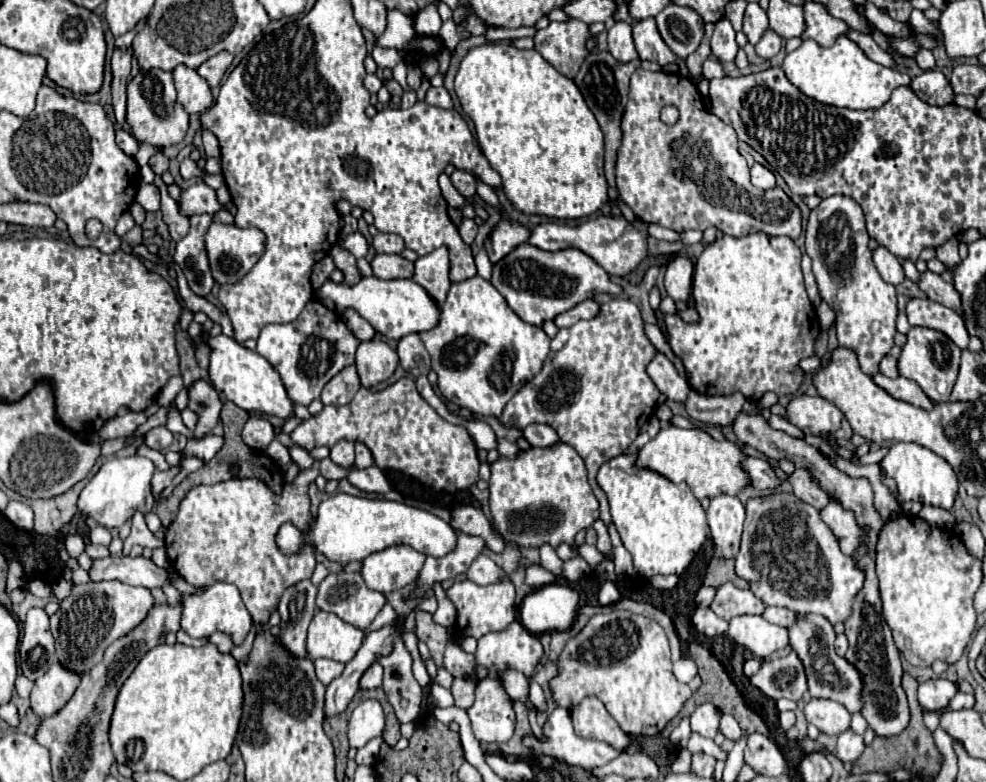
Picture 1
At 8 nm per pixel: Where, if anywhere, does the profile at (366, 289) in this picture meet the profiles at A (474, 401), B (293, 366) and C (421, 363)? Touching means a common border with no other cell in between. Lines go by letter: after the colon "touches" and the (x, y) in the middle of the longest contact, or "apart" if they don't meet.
A: touches (435, 325)
B: touches (326, 306)
C: touches (406, 336)

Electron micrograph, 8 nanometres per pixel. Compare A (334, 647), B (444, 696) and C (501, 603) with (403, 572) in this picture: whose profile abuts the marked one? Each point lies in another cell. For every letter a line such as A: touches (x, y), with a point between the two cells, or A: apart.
A: apart
B: apart
C: apart

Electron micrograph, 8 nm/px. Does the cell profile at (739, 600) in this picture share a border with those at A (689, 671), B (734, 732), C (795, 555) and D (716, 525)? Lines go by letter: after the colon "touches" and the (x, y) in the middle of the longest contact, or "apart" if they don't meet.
A: apart
B: apart
C: touches (757, 596)
D: apart

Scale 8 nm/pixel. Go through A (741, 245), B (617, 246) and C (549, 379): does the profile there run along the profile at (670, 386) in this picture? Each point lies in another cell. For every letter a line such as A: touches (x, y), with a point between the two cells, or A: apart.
A: touches (688, 383)
B: apart
C: touches (649, 375)

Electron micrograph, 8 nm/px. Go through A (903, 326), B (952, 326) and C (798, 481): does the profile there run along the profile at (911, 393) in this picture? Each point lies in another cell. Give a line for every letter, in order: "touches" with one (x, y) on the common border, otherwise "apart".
A: apart
B: apart
C: apart

